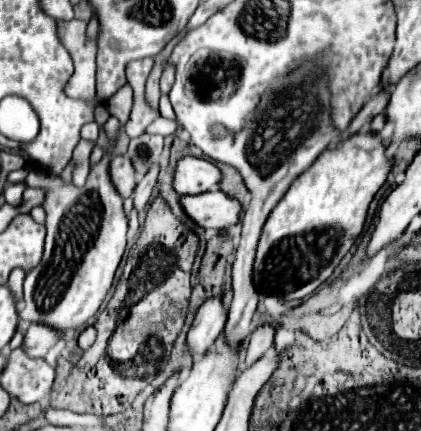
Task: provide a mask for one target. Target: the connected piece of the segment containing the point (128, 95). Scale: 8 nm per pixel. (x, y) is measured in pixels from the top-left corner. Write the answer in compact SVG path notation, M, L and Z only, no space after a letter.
M126 84L122 86L114 96L110 96L106 100L106 108L110 114L114 114L120 124L124 126L128 122L128 116L130 116L130 110L132 110L132 88Z

